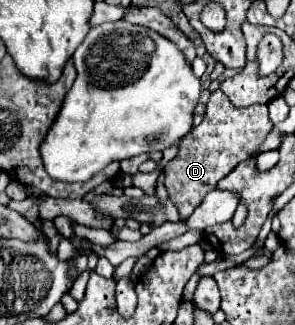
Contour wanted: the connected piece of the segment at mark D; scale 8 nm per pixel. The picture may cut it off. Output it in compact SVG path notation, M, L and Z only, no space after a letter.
M220 89L210 95L202 123L194 127L190 135L186 135L186 139L182 139L178 155L164 167L164 185L170 199L178 207L182 221L192 215L192 211L202 203L206 193L210 193L222 177L226 177L240 161L246 161L260 151L272 127L274 123L268 117L266 105L250 105L246 109L238 109L232 107L230 99Z

